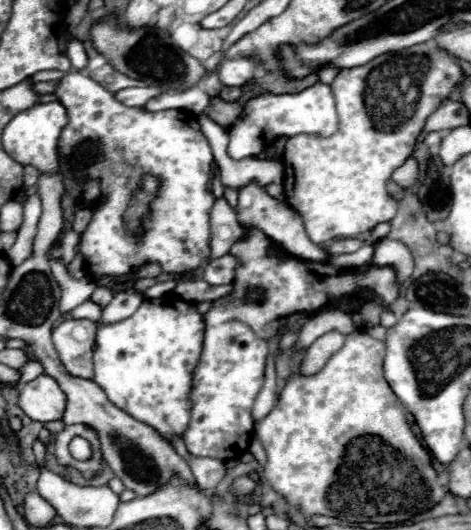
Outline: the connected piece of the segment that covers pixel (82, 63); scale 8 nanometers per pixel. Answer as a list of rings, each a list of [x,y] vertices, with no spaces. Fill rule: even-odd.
[[[70,40],[70,42],[68,42],[68,54],[66,54],[66,56],[70,58],[74,70],[84,70],[84,68],[86,68],[88,56],[86,56],[86,50],[84,50],[82,42],[78,42],[78,40]]]

